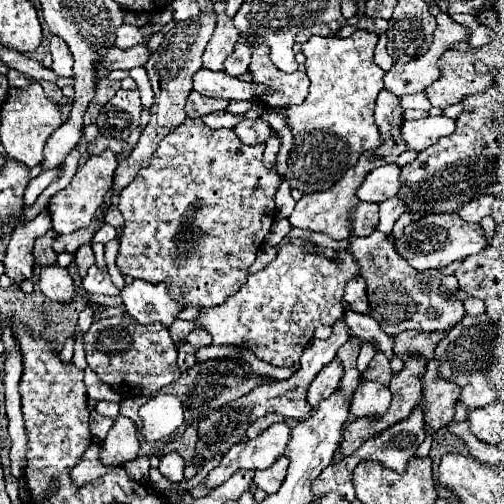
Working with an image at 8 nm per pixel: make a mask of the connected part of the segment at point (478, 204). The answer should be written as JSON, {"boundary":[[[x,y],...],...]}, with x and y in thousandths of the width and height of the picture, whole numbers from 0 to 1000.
{"boundary":[[[950,389],[935,401],[927,401],[915,421],[907,421],[919,437],[927,440],[954,440],[954,433],[962,429],[974,429],[974,413],[978,413],[978,401],[982,401],[982,389]]]}

